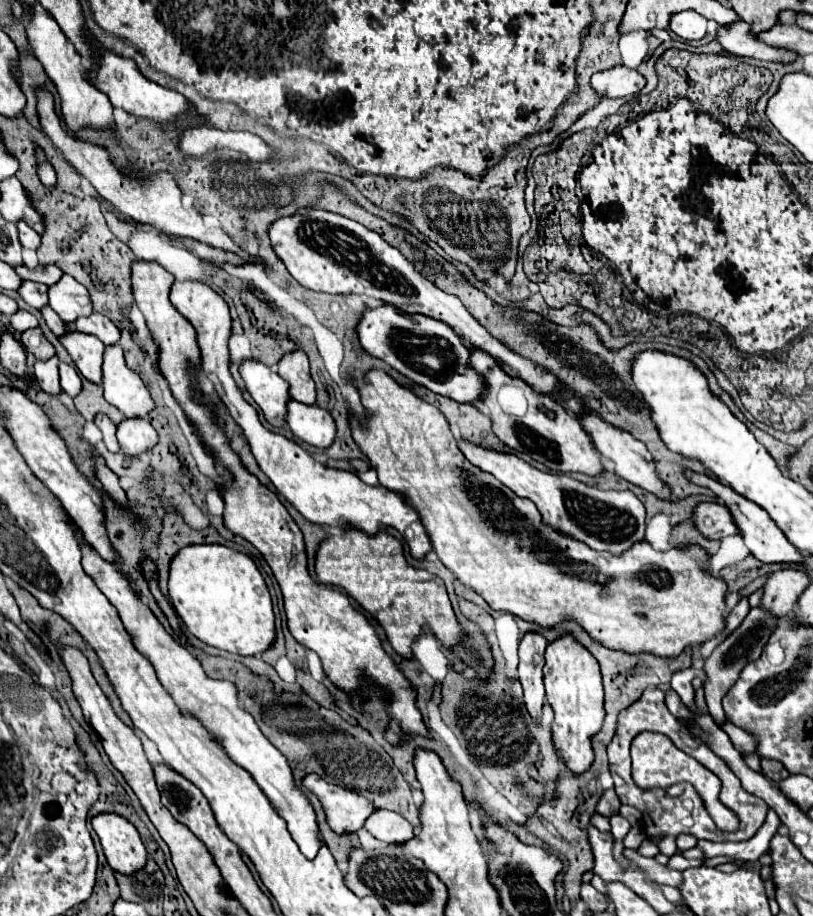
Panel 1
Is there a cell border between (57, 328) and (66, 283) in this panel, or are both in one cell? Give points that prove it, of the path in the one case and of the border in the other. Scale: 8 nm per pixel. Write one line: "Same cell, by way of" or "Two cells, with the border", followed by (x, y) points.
Two cells, with the border (48, 304), (67, 325)

